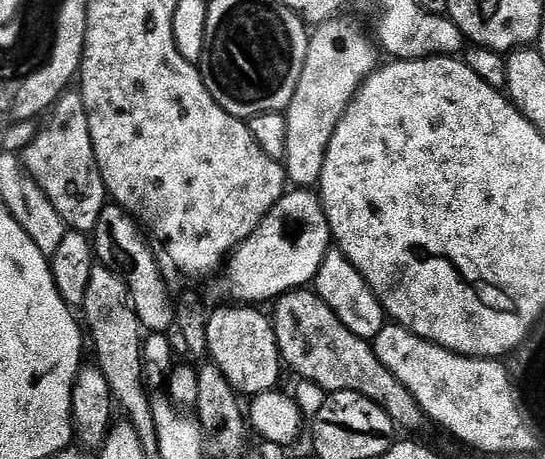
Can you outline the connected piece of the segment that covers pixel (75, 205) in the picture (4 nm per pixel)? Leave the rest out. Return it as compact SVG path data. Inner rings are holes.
M68 90L56 101L50 113L51 125L40 127L30 137L21 161L28 175L48 196L68 229L94 233L103 209L109 204L107 187L95 161L95 147L89 134L89 118L78 91Z

